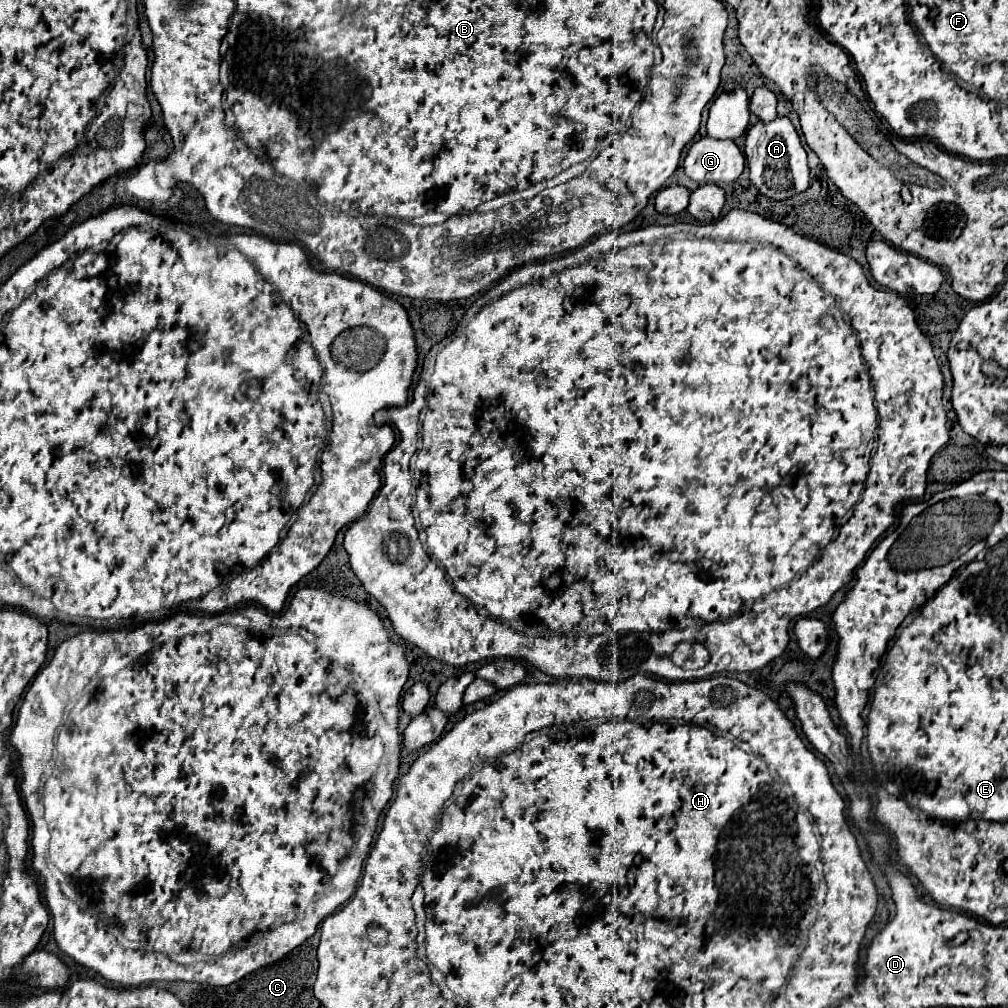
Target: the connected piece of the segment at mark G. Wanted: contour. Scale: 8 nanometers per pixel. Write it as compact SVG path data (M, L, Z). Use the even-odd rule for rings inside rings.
M702 137L684 159L684 173L700 183L732 183L744 171L744 155L734 141Z

